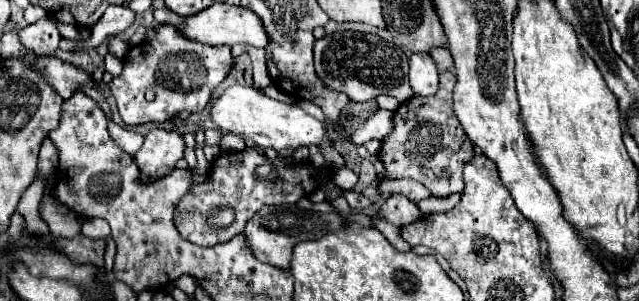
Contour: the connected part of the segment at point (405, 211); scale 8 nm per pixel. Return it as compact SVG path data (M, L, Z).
M391 195L381 209L375 213L373 217L373 225L383 219L395 227L403 227L407 223L413 223L417 217L421 217L417 205L413 201L409 201L405 195Z

